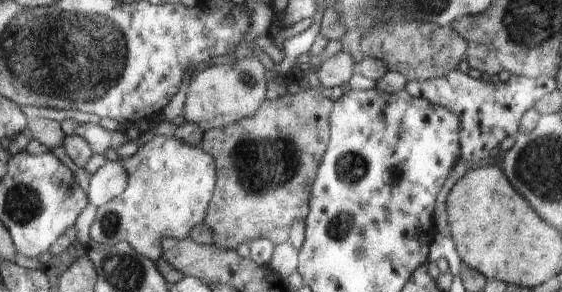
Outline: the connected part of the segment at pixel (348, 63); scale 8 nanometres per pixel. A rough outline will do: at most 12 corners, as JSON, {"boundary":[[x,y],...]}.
{"boundary":[[341,51],[316,63],[321,87],[338,87],[355,71],[350,53]]}

